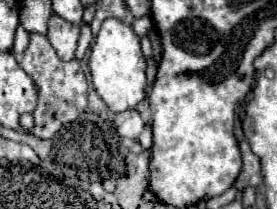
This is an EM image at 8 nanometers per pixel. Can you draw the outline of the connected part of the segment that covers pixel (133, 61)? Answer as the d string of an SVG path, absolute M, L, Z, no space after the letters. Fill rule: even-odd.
M108 17L102 23L90 53L90 73L96 93L114 113L134 109L144 99L146 59L140 49L140 37L134 33L130 23L116 17Z

